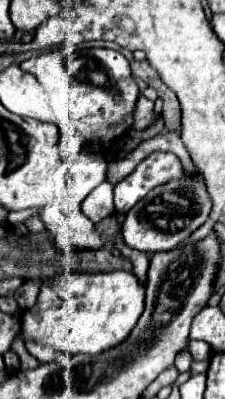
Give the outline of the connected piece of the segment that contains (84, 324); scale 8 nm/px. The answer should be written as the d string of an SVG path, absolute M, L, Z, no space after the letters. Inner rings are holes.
M114 270L114 272L102 272L102 274L66 274L64 272L64 274L56 274L52 280L46 280L40 288L38 302L30 310L24 310L24 314L22 314L22 338L24 340L38 340L42 344L48 344L48 346L60 350L60 352L100 354L102 350L108 350L110 346L118 346L118 342L122 342L122 338L126 338L126 334L130 334L130 330L138 322L142 310L144 310L144 284L134 276L134 272L126 272L126 270Z

